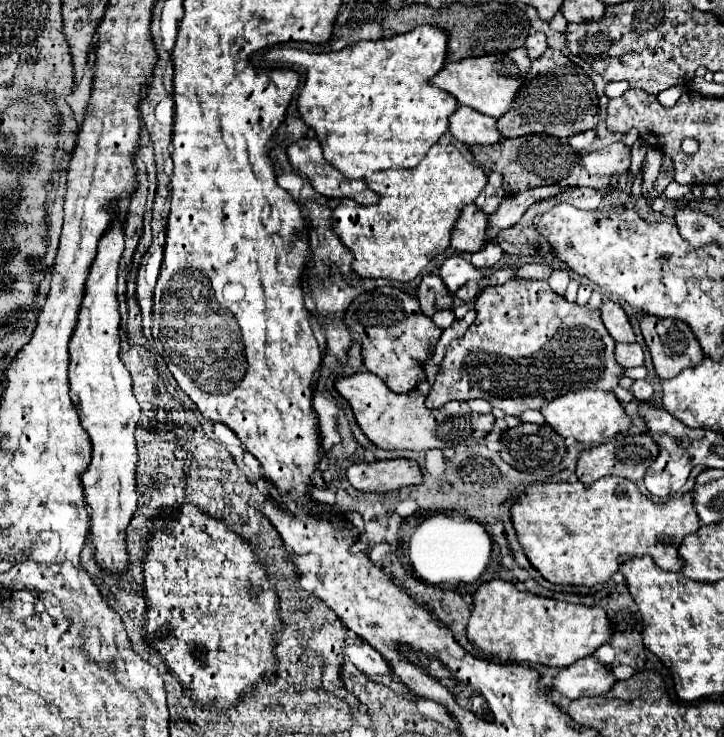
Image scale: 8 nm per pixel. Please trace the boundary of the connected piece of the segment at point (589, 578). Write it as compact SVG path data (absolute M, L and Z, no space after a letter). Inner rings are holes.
M604 477L592 485L568 482L542 482L528 487L526 495L514 503L512 521L518 533L518 539L528 555L530 563L542 573L544 579L558 585L584 585L594 587L598 583L608 583L610 577L618 571L620 555L652 555L656 565L664 571L682 571L684 561L678 557L678 547L686 535L696 533L700 519L694 509L694 491L684 493L682 497L656 503L650 497L642 495L636 485L624 477Z

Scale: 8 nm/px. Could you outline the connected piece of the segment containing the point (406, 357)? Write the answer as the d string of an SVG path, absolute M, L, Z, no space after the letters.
M394 287L368 291L352 301L344 321L352 333L358 333L368 371L378 375L394 393L408 393L426 381L424 361L432 355L442 329L420 311L420 303L414 295Z

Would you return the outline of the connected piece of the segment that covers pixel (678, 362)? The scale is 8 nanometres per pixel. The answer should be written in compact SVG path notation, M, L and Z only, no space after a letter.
M644 315L640 321L640 329L644 335L644 341L650 349L654 367L656 367L656 375L666 381L676 377L680 371L688 369L688 367L696 367L704 361L704 351L700 347L700 343L696 343L696 337L692 335L690 327L684 323L676 323L676 319L652 319L650 315Z

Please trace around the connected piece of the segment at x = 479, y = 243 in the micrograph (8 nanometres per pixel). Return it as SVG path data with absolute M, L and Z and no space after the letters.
M474 203L464 207L460 215L460 225L456 225L456 231L452 233L452 247L466 253L480 251L486 245L488 225L488 215L480 211Z

